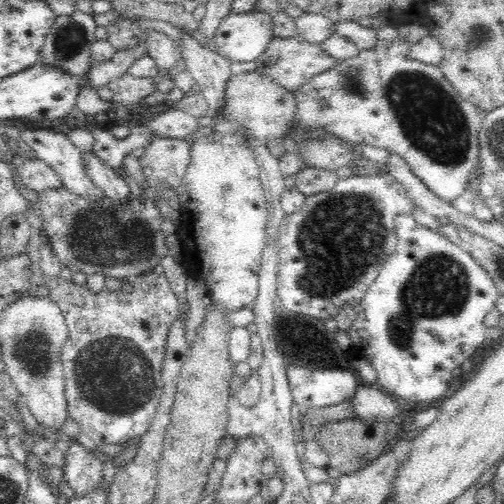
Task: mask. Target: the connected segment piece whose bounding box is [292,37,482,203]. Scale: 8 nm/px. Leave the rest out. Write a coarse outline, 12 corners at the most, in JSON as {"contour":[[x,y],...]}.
{"contour":[[398,37],[297,91],[294,127],[401,156],[444,201],[480,109]]}

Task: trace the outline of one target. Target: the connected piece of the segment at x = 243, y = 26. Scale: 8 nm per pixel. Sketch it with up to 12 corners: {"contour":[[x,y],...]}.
{"contour":[[270,13],[228,14],[217,55],[254,62],[273,40]]}

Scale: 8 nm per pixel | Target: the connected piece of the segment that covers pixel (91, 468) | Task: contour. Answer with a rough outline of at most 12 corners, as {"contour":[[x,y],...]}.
{"contour":[[76,439],[67,442],[63,477],[74,497],[103,486],[103,463]]}

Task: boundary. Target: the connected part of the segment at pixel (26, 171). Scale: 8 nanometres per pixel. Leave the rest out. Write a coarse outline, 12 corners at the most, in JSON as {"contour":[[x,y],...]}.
{"contour":[[20,158],[14,168],[34,192],[63,186],[42,160]]}

